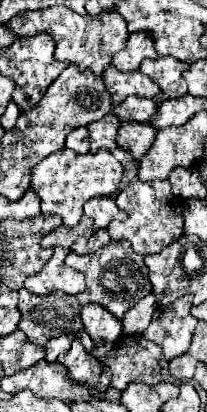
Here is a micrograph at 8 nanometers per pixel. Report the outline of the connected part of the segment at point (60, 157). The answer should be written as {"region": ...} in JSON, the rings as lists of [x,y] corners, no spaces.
{"region":[[[59,150],[33,168],[31,190],[41,198],[43,214],[59,214],[65,226],[77,226],[83,216],[83,204],[95,196],[113,196],[123,178],[123,166],[115,160],[109,150],[95,154],[77,154],[73,150]]]}

